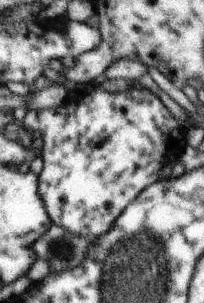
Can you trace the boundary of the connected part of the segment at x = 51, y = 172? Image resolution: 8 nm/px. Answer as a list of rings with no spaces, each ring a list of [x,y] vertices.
[[[140,87],[123,92],[93,88],[79,101],[69,100],[57,108],[27,110],[22,119],[24,129],[38,130],[42,136],[43,169],[39,174],[39,188],[52,222],[91,240],[107,234],[127,206],[160,180],[163,166],[176,161],[187,146],[181,126],[175,134],[171,126],[159,124],[157,118],[169,118],[169,124],[175,120],[159,96]]]

